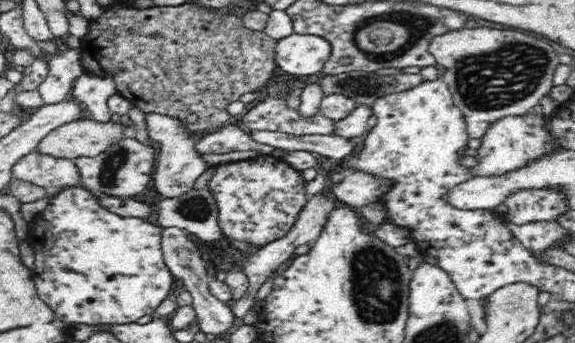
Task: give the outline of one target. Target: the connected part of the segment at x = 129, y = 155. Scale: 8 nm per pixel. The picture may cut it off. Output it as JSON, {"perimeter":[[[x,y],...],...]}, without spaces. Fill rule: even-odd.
{"perimeter":[[[133,134],[111,143],[103,153],[95,157],[74,159],[80,173],[81,185],[100,196],[131,198],[149,191],[155,169],[155,149],[143,144]]]}

